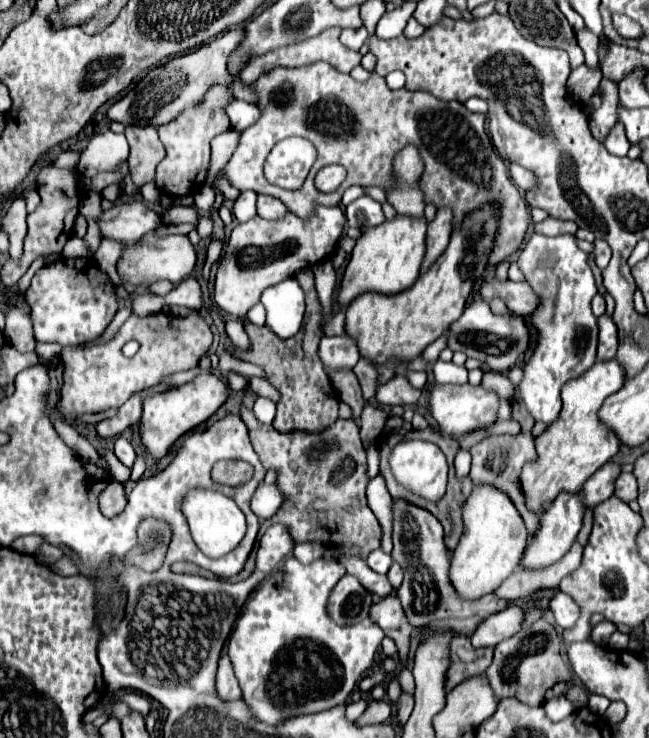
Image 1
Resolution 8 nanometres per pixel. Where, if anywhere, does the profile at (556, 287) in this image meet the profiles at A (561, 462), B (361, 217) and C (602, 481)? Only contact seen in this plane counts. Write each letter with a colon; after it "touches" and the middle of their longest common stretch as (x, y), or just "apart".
A: touches (562, 387)
B: apart
C: apart

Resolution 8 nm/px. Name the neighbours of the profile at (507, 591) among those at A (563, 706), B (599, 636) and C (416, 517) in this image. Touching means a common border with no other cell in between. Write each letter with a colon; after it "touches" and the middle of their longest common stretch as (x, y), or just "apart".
A: apart
B: apart
C: touches (502, 597)

